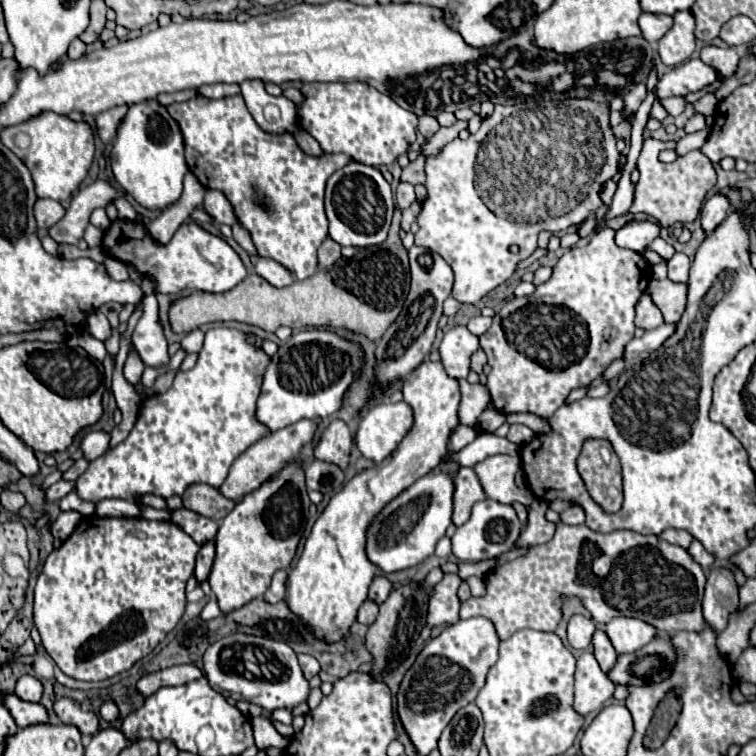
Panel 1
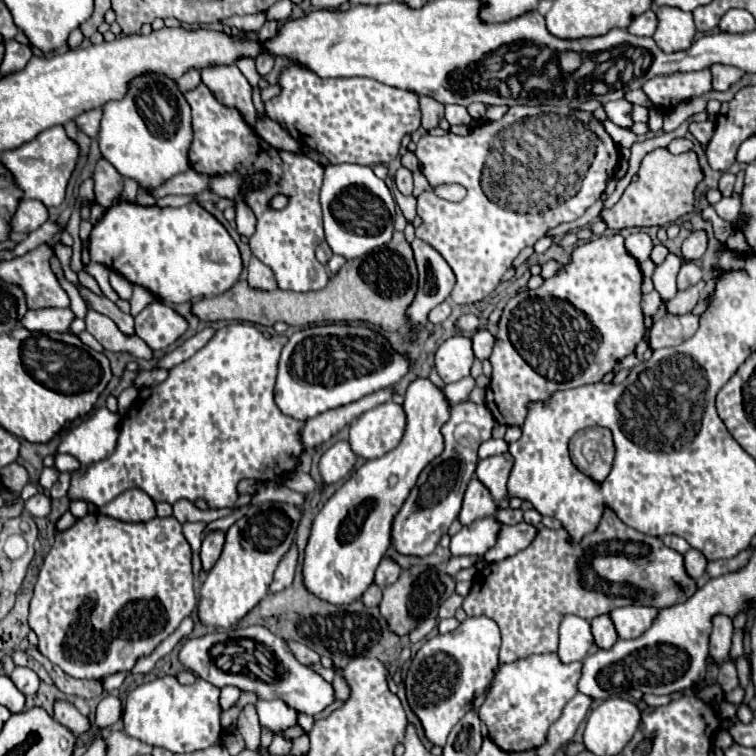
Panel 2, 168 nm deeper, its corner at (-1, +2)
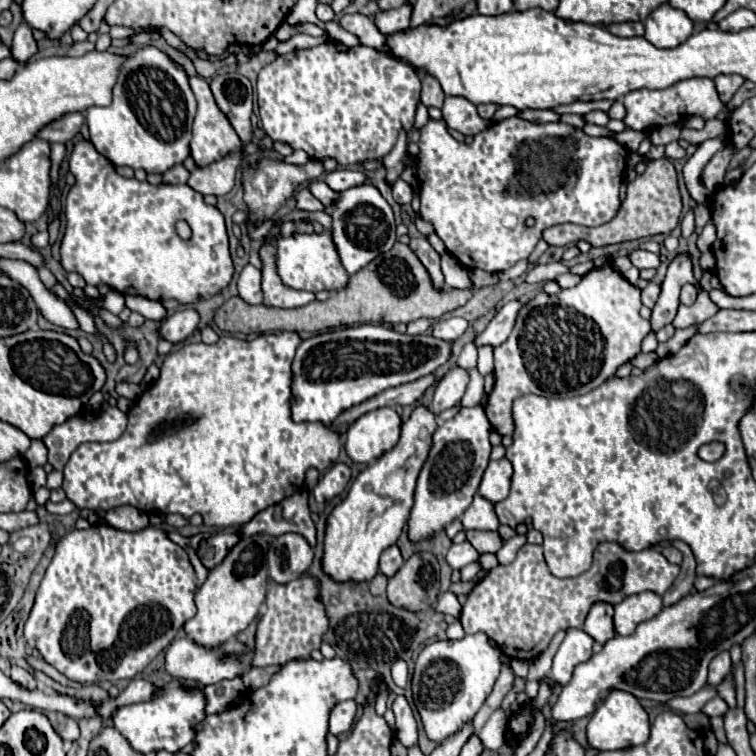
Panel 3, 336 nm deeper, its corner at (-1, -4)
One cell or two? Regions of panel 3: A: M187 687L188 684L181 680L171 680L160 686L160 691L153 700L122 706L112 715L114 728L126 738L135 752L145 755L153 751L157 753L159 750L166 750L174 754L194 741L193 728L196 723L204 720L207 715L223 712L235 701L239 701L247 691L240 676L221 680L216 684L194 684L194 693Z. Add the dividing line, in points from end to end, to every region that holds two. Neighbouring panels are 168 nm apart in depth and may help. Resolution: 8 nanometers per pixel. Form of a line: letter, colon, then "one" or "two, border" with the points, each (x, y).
A: two, border (203, 685), (201, 690), (204, 694), (205, 704), (203, 710), (206, 715)

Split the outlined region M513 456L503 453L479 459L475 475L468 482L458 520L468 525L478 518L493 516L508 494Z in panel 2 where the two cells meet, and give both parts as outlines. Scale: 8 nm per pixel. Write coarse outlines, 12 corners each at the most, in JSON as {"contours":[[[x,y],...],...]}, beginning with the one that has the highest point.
{"contours":[[[513,456],[479,459],[475,476],[497,505],[508,494]],[[473,475],[457,518],[468,525],[495,515],[499,507]]]}

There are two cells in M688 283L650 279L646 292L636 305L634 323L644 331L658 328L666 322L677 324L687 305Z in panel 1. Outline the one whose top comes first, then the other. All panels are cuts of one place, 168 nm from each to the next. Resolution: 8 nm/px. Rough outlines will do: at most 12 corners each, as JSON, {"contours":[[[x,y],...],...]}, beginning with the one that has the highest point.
{"contours":[[[650,279],[646,292],[664,322],[677,324],[688,283]],[[648,292],[636,305],[635,326],[647,331],[663,322]]]}

